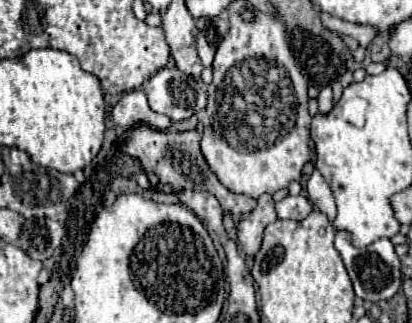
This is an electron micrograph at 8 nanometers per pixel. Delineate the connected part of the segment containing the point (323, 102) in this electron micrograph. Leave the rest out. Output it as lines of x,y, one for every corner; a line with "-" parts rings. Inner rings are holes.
330,85
324,86
318,95
318,111
322,114
327,114
332,109
333,102
333,92

